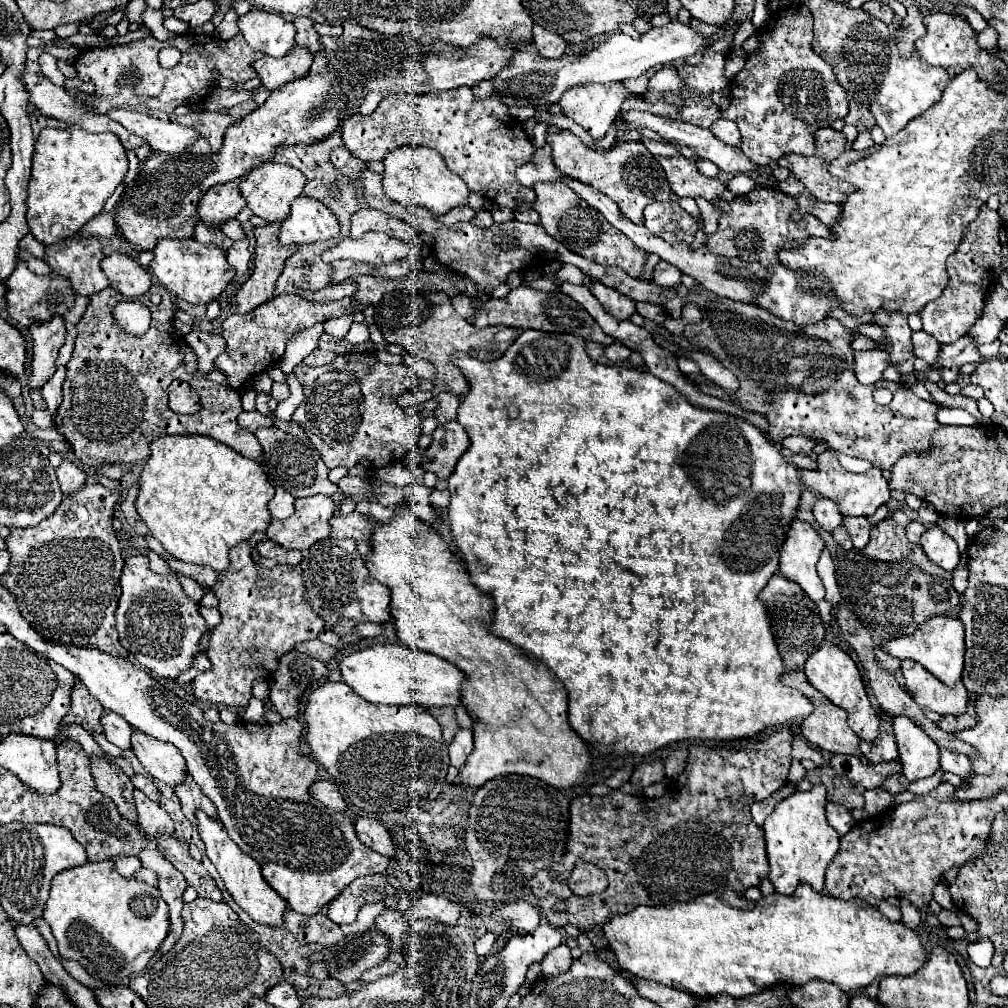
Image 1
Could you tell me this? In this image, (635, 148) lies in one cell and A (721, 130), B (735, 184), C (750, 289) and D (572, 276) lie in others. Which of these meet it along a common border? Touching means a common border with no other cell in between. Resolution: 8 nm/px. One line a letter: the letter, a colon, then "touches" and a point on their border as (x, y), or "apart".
A: apart
B: apart
C: touches (607, 196)
D: apart

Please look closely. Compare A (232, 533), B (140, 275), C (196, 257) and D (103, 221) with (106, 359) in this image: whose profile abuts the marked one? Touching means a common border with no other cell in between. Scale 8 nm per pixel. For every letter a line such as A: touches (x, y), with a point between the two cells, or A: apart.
A: touches (204, 435)
B: touches (119, 291)
C: touches (165, 288)
D: apart

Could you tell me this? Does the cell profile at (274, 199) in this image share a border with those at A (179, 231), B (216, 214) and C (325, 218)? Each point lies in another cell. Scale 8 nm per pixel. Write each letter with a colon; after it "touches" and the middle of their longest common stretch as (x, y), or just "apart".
A: touches (255, 167)
B: touches (240, 192)
C: touches (290, 206)

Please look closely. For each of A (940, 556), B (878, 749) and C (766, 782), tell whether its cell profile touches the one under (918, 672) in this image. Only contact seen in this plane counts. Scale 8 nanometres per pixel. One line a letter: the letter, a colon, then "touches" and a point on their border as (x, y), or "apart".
A: apart
B: apart
C: apart

